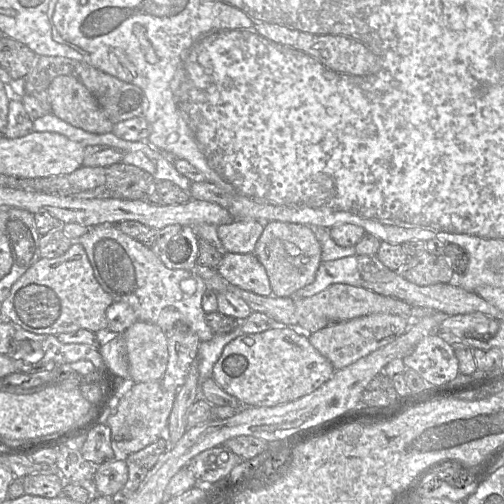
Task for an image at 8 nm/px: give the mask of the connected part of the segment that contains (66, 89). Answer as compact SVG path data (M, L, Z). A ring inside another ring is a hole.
M57 76L48 88L52 113L90 133L112 132L114 124L105 116L91 92L75 77Z

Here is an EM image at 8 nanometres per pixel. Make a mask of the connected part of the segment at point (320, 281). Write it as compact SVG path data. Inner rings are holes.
M351 255L321 262L314 281L296 291L291 297L294 300L311 297L336 283L363 287L363 279L358 270L357 256Z

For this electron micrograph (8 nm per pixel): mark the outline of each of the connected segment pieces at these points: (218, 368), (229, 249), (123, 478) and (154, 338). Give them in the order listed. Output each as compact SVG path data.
M277 325L254 334L242 334L229 342L213 367L212 377L243 406L271 407L308 395L327 382L336 370L298 328Z
M231 220L217 226L224 253L253 253L264 228L259 221Z
M114 458L95 466L91 481L92 494L114 496L121 492L128 480L128 466L125 460Z
M137 320L123 332L131 382L161 381L168 364L168 340L157 325Z

